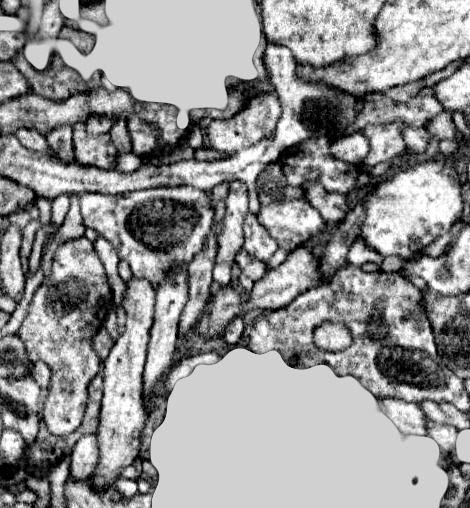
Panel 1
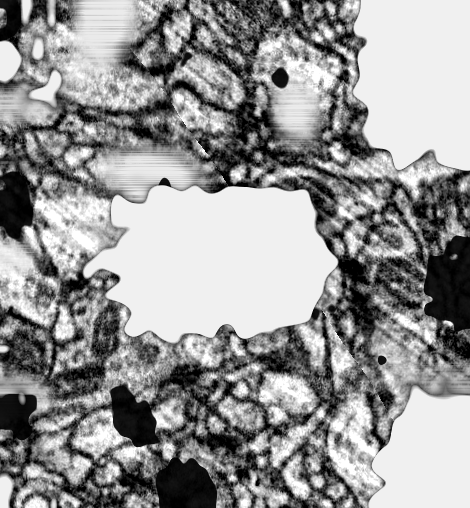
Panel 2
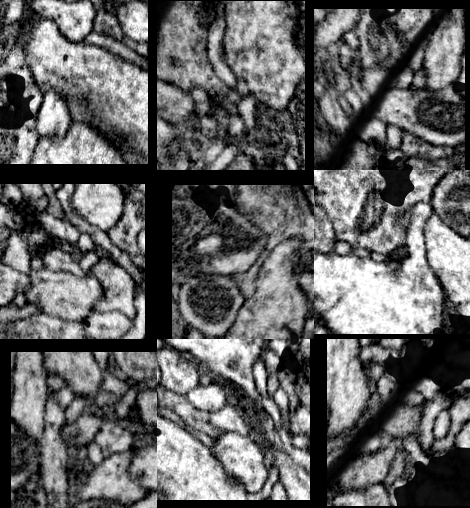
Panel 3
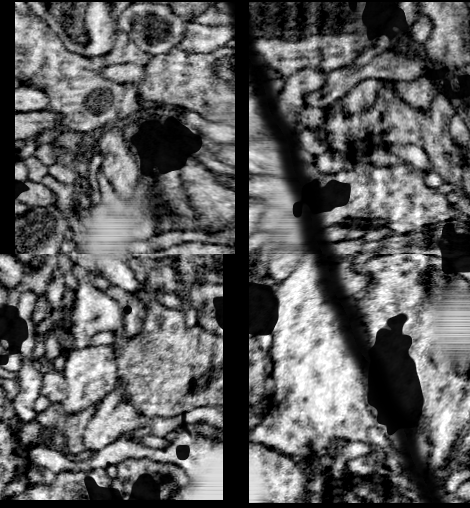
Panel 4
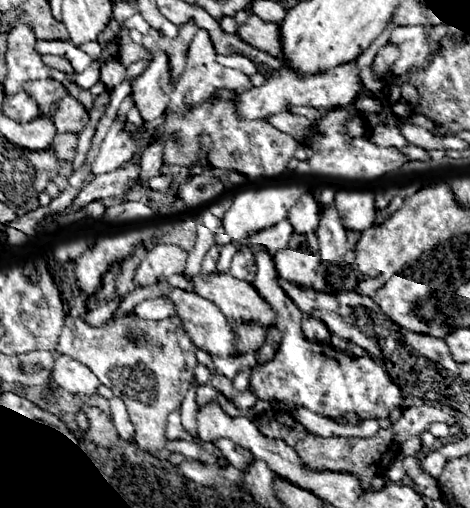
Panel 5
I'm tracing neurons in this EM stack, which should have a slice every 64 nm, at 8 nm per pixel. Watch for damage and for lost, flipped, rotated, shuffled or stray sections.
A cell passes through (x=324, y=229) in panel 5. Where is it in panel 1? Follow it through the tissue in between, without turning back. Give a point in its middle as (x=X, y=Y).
(x=258, y=120)

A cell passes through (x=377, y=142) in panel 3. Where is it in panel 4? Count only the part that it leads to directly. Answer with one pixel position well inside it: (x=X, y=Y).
(x=315, y=142)

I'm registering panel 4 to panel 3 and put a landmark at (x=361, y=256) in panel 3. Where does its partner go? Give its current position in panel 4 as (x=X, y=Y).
(x=270, y=367)

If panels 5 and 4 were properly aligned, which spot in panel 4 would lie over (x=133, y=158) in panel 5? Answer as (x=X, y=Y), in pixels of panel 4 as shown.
(x=115, y=301)

